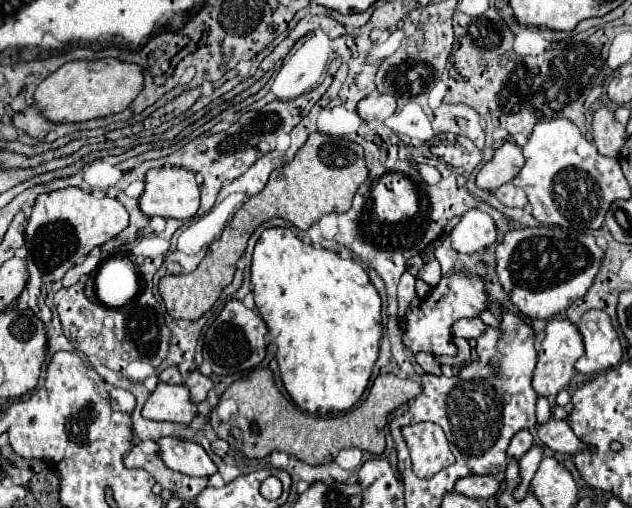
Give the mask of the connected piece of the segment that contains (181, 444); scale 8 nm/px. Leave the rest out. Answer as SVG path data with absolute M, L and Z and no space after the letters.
M160 437L158 441L158 455L166 467L190 475L190 477L210 477L216 473L216 465L208 457L202 445L194 441L182 441L176 437Z

